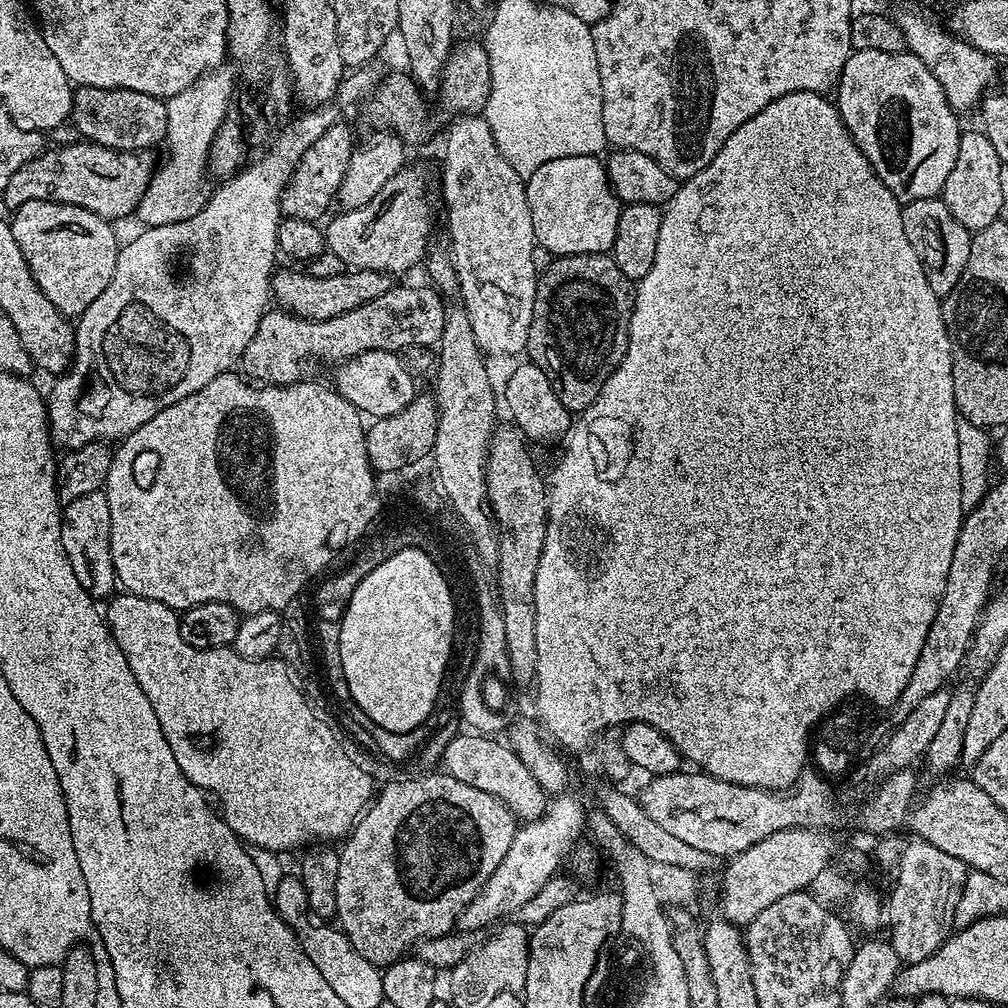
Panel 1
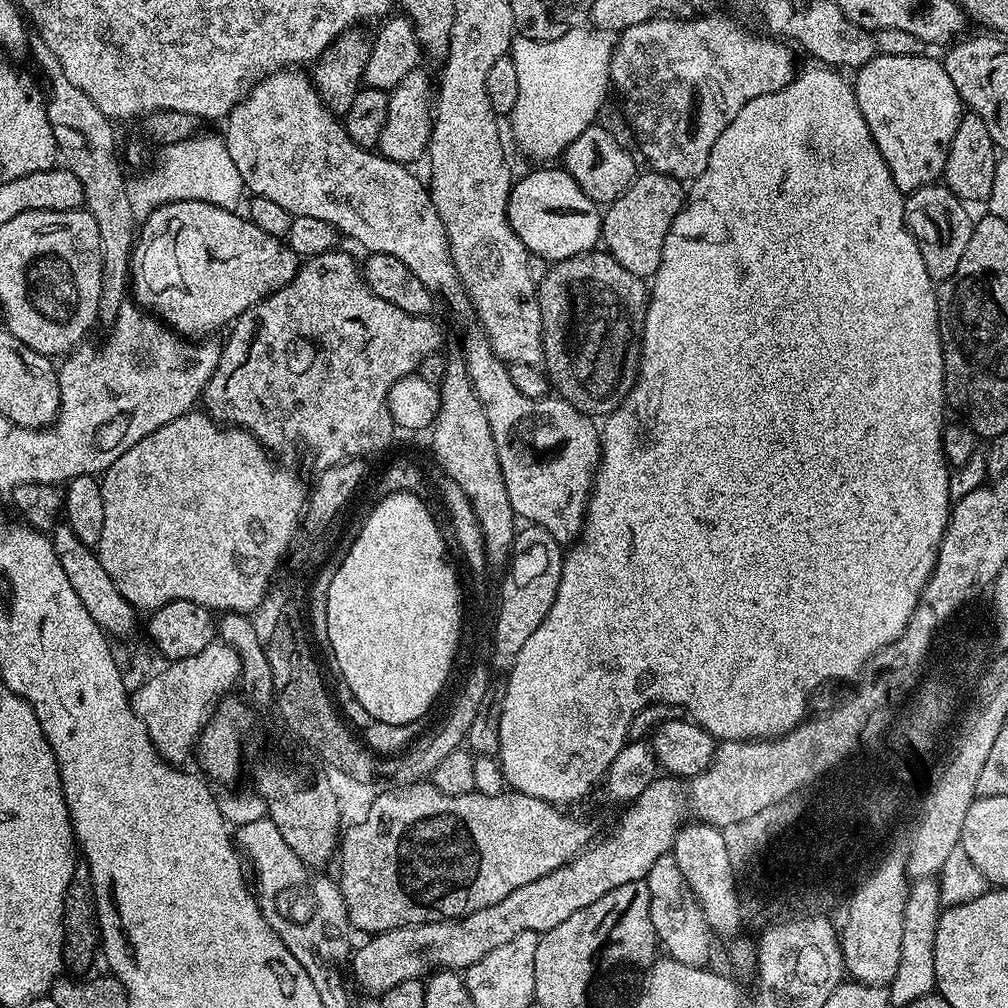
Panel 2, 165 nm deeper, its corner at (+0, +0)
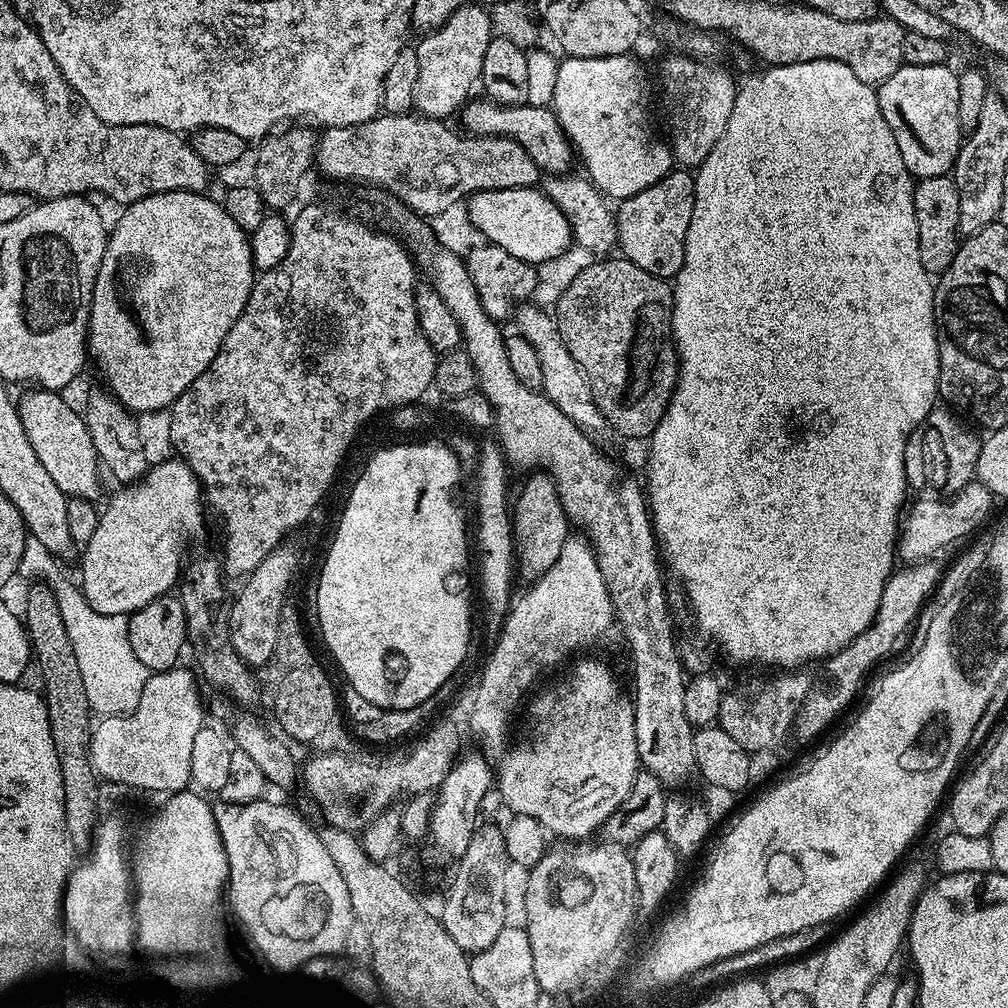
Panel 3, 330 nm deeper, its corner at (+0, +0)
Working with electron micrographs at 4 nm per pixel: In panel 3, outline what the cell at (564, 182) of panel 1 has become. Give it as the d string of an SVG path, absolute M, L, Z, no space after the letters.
M539 187L474 192L467 197L466 205L471 222L478 228L487 243L502 247L514 258L522 259L528 264L542 266L547 260L556 260L567 250L568 244L573 243L568 219L564 217L562 210L558 210L556 203Z

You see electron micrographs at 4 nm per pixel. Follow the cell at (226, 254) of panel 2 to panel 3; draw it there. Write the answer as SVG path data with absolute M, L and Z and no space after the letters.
M163 192L142 198L138 202L127 205L124 212L116 220L116 225L111 225L106 242L106 250L102 254L102 266L98 266L98 278L94 282L94 294L90 306L90 318L88 319L88 346L90 360L96 363L98 371L104 375L103 383L107 391L117 396L123 404L128 407L129 412L141 414L140 412L160 412L171 409L173 402L189 388L214 362L226 334L238 322L242 310L252 293L252 286L258 279L258 270L252 265L252 246L249 233L243 232L226 214L223 203L219 199L211 200L204 192Z

